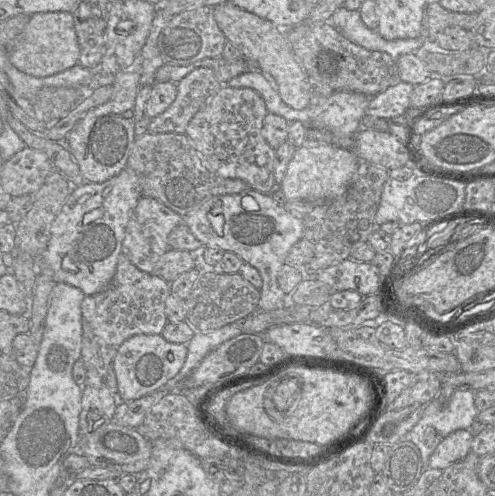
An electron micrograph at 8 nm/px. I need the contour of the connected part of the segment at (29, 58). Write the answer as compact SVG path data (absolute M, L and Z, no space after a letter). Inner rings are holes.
M44 12L30 16L24 30L9 47L8 57L19 71L34 77L46 77L77 65L80 50L73 15L70 12Z

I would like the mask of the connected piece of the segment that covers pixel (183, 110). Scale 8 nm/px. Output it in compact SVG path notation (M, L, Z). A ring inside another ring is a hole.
M197 68L177 82L174 102L160 115L153 118L148 132L185 133L195 116L222 87L209 68Z

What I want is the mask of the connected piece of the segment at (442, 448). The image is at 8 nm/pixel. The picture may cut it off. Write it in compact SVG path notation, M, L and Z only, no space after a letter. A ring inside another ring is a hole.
M456 430L438 445L429 459L429 468L445 468L465 458L471 453L474 431Z

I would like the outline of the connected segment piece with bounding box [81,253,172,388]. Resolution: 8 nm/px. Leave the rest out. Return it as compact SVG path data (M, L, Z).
M123 253L118 257L116 273L108 286L95 295L85 295L81 303L81 360L86 368L83 387L105 386L108 369L119 346L133 335L161 334L168 323L165 302L171 293L170 283L156 274L138 269Z

